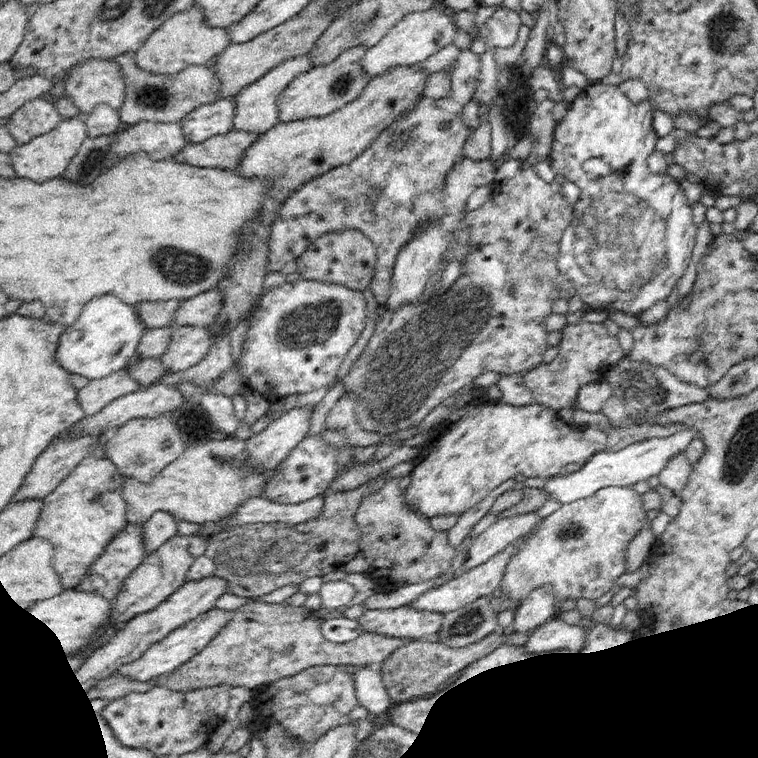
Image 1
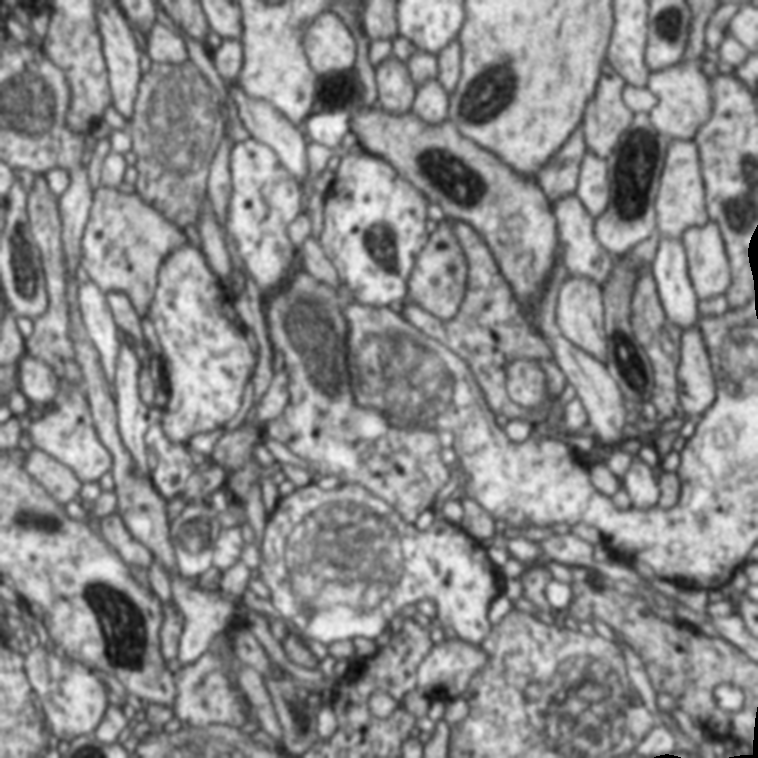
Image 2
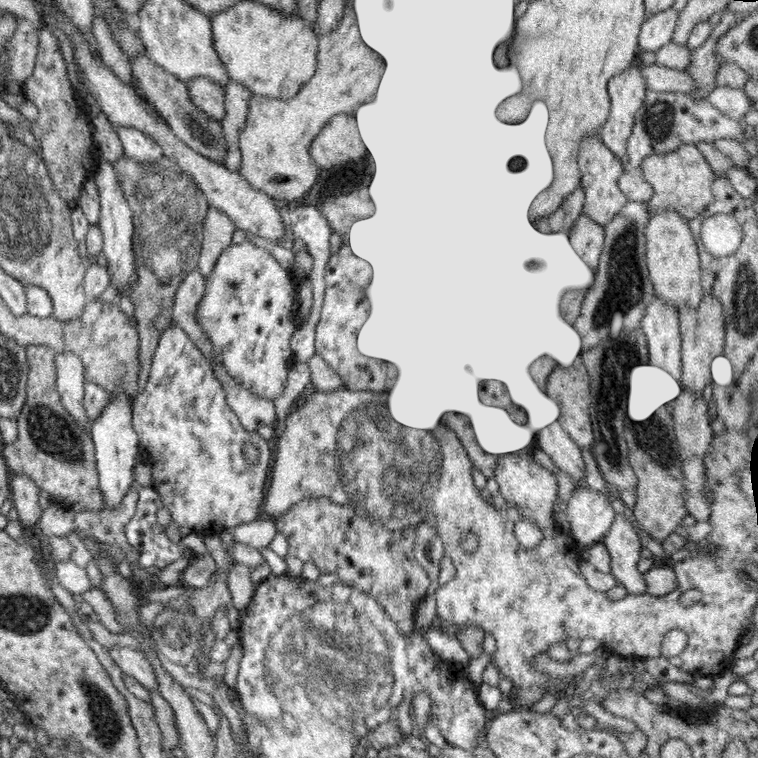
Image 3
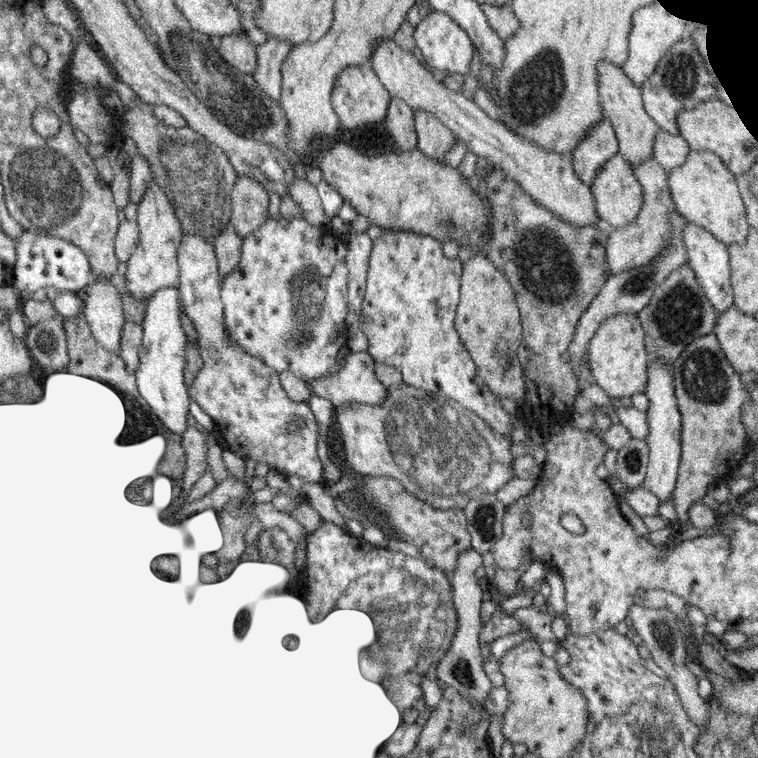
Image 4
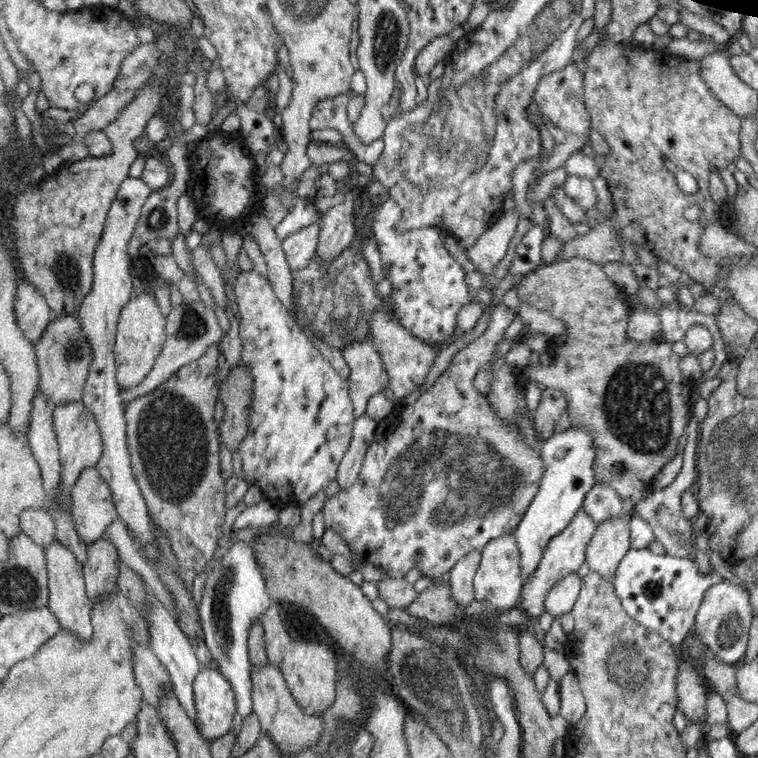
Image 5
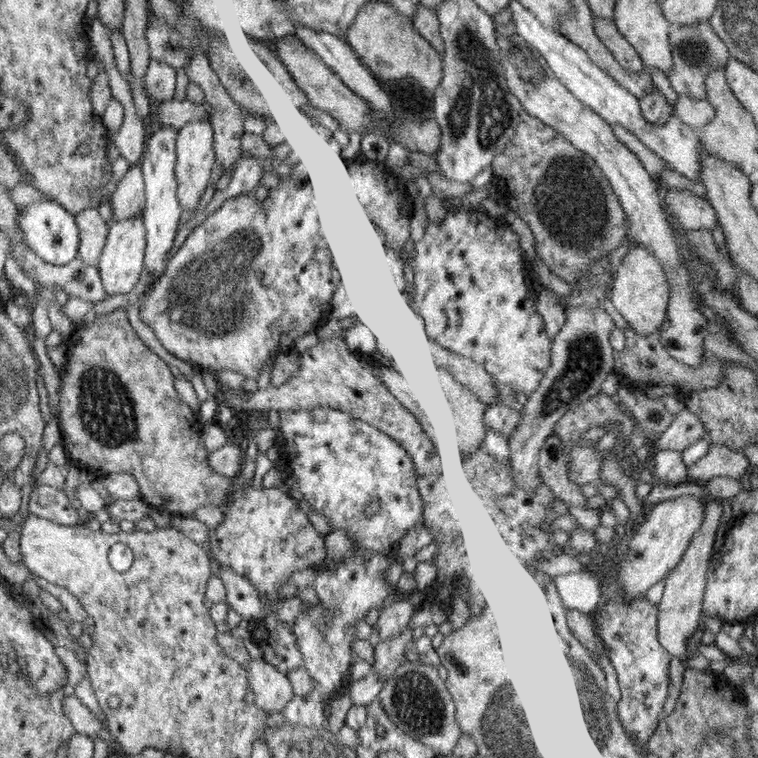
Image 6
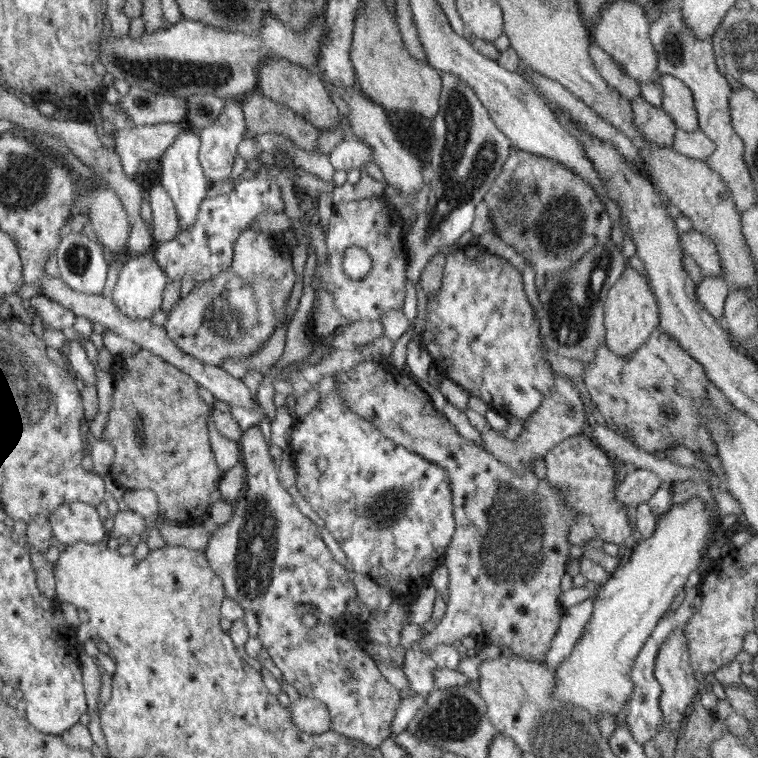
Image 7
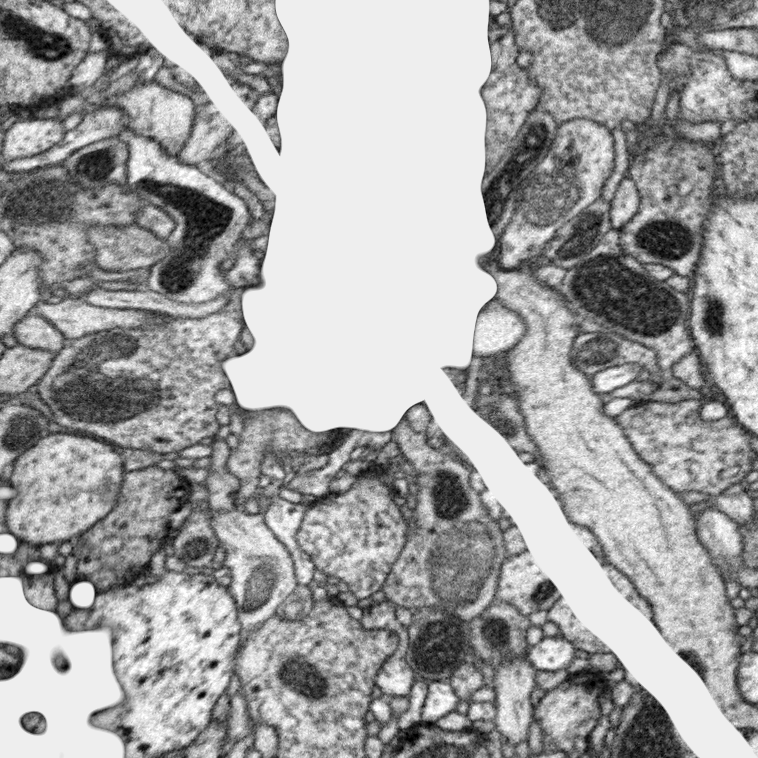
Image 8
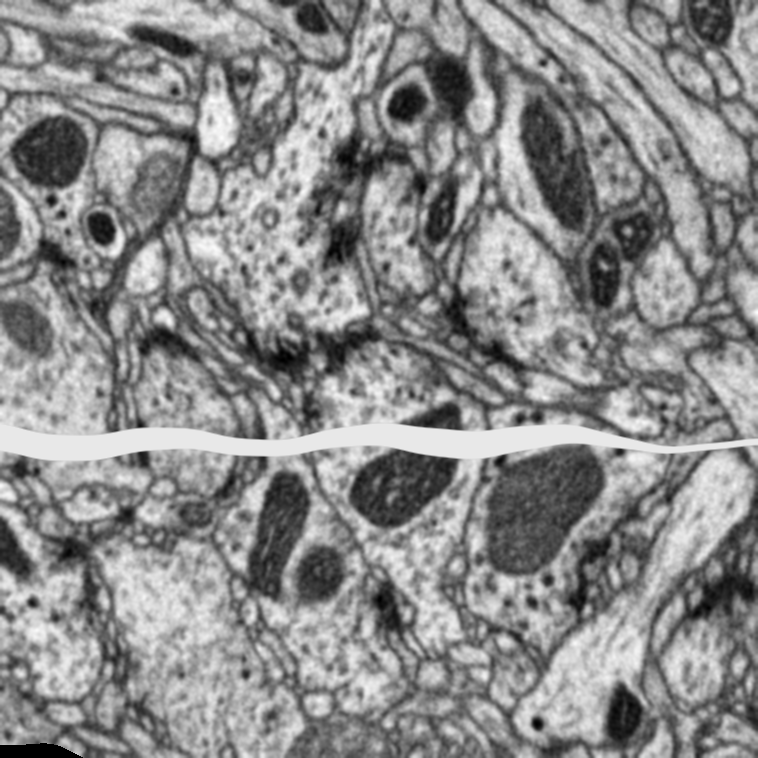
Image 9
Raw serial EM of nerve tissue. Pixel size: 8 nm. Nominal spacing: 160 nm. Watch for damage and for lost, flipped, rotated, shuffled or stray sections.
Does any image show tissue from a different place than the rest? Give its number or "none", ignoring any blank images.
8

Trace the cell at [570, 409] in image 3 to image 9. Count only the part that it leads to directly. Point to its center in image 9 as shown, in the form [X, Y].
[667, 293]

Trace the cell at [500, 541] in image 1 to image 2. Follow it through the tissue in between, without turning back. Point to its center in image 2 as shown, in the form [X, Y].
[98, 319]

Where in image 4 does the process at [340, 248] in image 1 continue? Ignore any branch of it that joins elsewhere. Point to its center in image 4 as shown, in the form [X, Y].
[487, 319]

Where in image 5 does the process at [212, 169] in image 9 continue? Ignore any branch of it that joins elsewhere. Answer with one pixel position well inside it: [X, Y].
[558, 598]

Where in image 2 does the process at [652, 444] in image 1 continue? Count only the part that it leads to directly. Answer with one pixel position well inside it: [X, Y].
[134, 418]

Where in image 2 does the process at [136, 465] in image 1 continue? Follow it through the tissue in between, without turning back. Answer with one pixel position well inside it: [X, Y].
[332, 48]

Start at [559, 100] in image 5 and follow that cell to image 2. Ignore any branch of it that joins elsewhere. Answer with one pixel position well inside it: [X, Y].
[112, 529]

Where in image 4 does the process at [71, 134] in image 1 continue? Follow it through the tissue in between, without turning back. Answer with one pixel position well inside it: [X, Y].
[655, 28]

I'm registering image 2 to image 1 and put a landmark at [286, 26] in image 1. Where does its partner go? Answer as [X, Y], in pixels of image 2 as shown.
[653, 315]

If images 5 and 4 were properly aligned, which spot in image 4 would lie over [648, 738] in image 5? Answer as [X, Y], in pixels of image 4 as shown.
[3, 126]

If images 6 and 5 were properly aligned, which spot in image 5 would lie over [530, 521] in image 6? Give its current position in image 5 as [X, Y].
[293, 164]

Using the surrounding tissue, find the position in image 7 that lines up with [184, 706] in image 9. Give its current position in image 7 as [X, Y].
[187, 725]

